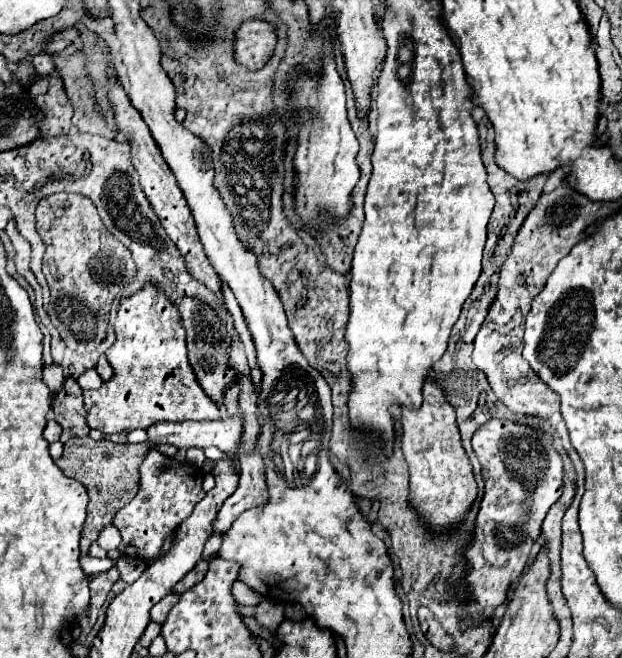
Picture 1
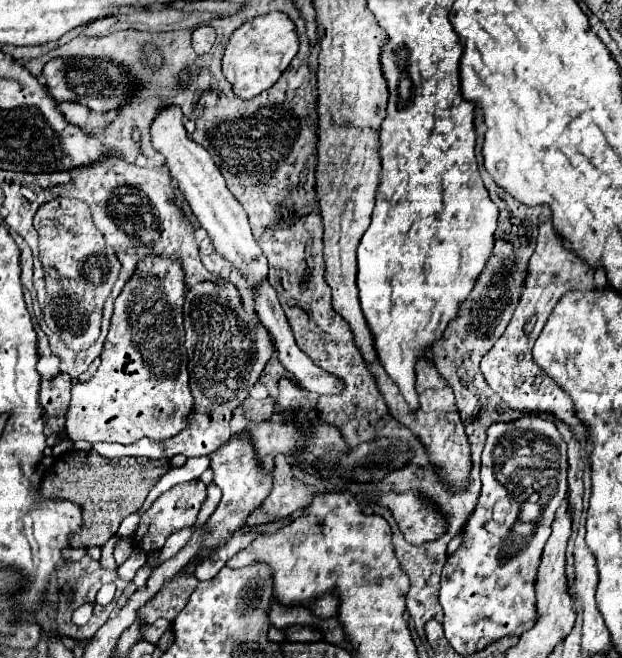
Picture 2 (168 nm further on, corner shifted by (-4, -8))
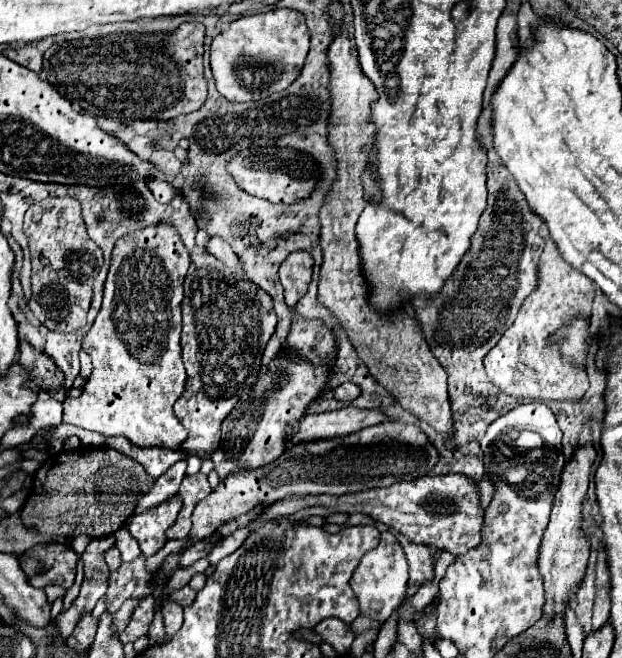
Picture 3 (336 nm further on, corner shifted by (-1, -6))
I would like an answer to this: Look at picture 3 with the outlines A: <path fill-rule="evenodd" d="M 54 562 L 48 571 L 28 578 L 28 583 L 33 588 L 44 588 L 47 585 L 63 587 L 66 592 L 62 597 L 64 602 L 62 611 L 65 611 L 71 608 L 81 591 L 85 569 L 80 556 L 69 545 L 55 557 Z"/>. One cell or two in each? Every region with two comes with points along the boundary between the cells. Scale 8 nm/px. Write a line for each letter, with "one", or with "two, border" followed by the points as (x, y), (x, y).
A: two, border (80, 558), (74, 567), (75, 575), (73, 582), (67, 590)

